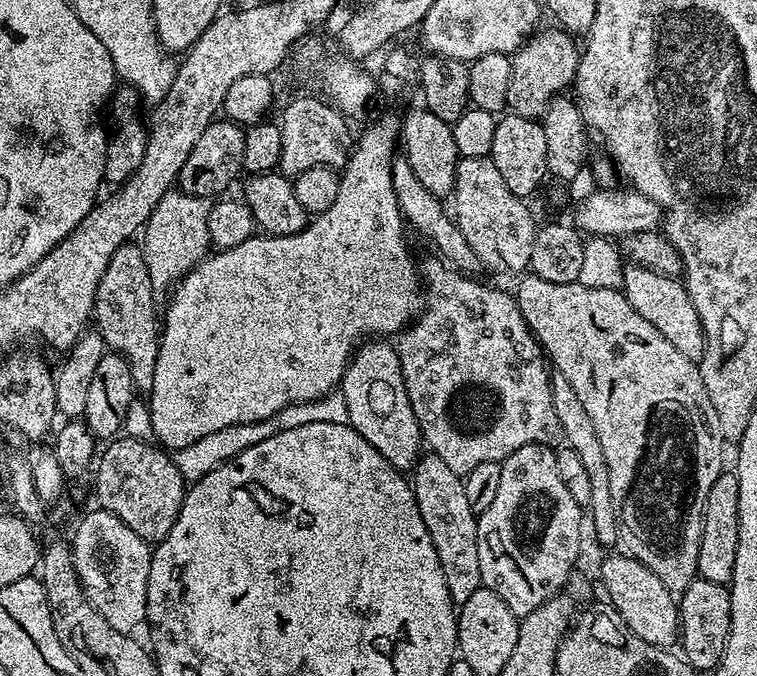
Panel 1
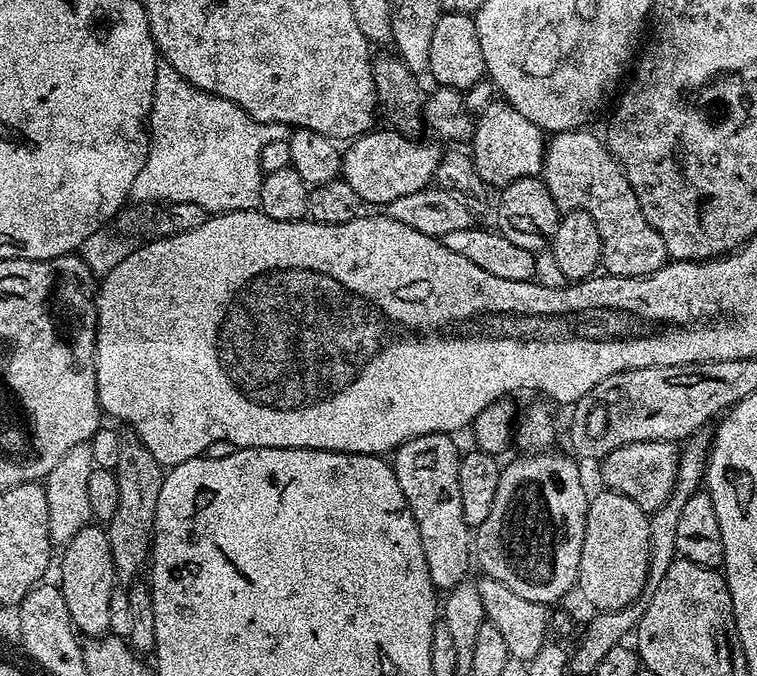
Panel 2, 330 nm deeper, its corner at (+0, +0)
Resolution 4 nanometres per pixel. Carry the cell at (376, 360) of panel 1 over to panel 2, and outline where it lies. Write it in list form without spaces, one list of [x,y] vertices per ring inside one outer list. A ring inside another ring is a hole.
[[[446,432],[422,434],[418,438],[410,438],[394,452],[398,486],[402,486],[402,494],[406,494],[406,502],[416,519],[418,534],[422,538],[422,554],[426,554],[426,570],[430,570],[430,582],[437,590],[451,590],[465,583],[468,563],[471,565],[474,560],[474,536],[466,518],[462,518],[462,493],[458,491],[458,466],[462,452],[456,449],[452,440],[455,439]]]

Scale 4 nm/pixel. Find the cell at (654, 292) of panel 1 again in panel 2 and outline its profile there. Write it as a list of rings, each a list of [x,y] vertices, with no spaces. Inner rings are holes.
[[[573,130],[571,132],[557,132],[547,141],[544,149],[544,170],[542,179],[554,202],[561,210],[579,210],[588,212],[598,226],[598,234],[602,238],[602,261],[607,275],[610,276],[648,276],[669,263],[670,257],[666,250],[666,242],[662,242],[662,234],[646,222],[642,214],[642,206],[638,206],[638,198],[624,177],[620,163],[613,158],[599,135],[589,130]]]

